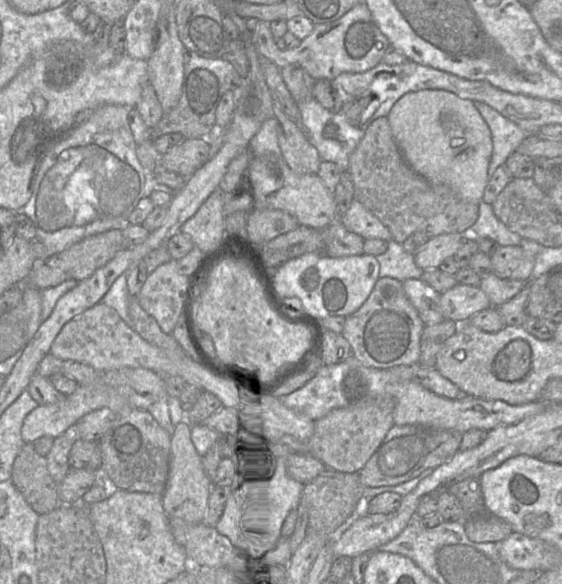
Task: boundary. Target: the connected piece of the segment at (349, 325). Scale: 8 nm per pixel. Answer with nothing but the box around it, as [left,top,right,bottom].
[341,277,426,369]

